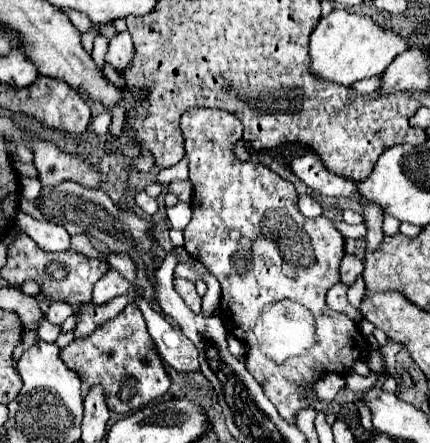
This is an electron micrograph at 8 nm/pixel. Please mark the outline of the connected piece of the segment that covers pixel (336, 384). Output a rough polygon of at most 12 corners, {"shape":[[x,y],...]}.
{"shape":[[331,373],[313,387],[315,394],[326,389],[326,397],[335,397],[345,387],[342,374]]}

